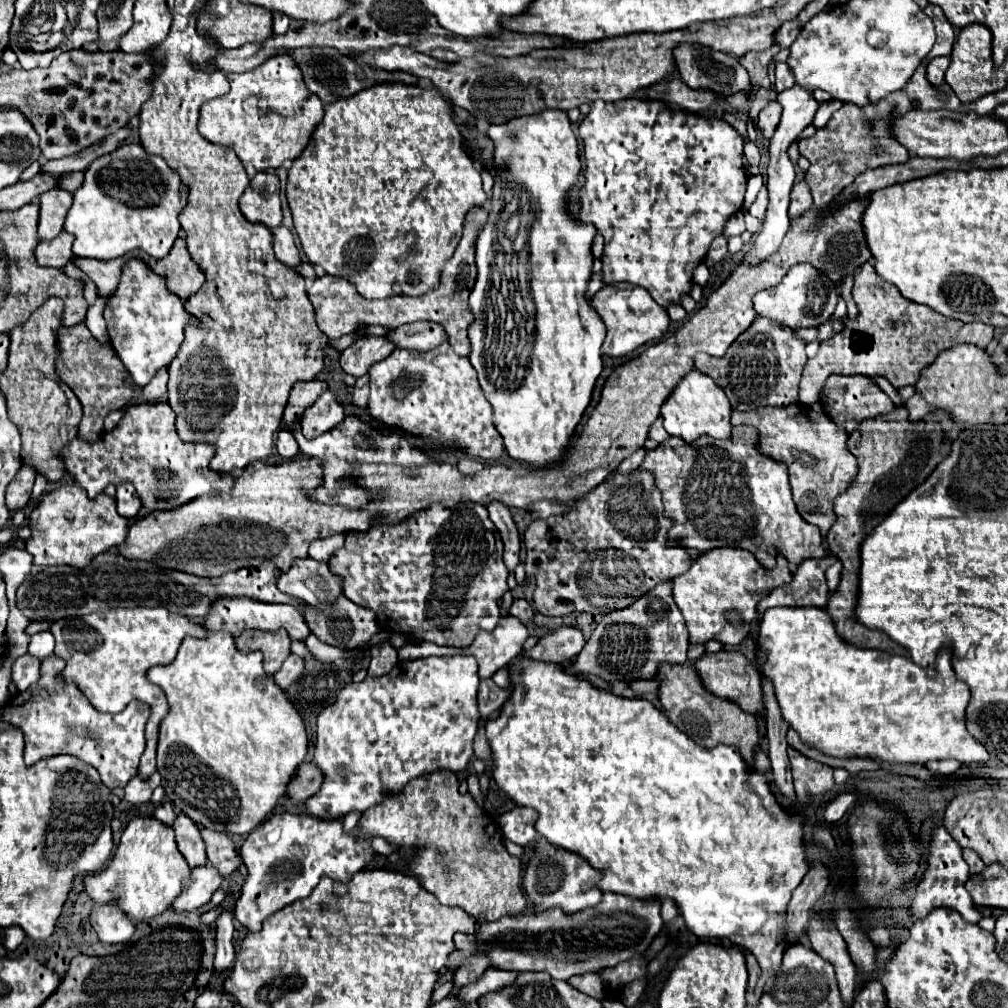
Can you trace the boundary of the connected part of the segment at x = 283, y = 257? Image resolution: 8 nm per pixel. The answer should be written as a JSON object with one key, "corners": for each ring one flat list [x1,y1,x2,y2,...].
{"corners":[[279,226,277,230,273,230,273,248,275,248,277,258,281,262,285,262,285,266,297,268,297,264,301,262,299,250,295,246,295,240,293,240,293,234,289,232,289,228]]}

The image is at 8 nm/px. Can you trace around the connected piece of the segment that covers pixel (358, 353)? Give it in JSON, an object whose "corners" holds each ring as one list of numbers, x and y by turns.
{"corners":[[365,336,365,338,359,338,357,342,353,342,347,350,343,350,339,362,347,374,359,378,359,376,367,374,367,370,373,362,387,358,393,350,395,350,395,344,387,336,379,336,379,338]]}

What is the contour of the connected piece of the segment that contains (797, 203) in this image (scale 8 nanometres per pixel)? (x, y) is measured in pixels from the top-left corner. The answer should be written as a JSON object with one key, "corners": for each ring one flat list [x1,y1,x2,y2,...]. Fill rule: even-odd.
{"corners":[[797,182,791,190,791,204,789,204,789,216,791,218,797,218,801,216,803,212,807,212,807,208,813,206,813,200,811,200,811,194,809,194,809,186,807,182]]}

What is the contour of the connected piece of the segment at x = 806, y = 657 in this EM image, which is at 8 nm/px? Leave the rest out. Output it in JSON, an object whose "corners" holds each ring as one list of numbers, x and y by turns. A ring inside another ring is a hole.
{"corners":[[769,608,761,620,761,636,759,636,759,656,767,654,767,662,761,668,761,674,771,678,775,684,775,694,781,706,781,714,783,718,791,724,791,728,795,728,801,736,803,742,815,746,817,750,837,756,837,758,881,758,887,762,907,762,907,764,925,764,929,760,945,760,945,758,955,758,963,764,985,764,989,760,989,752,985,750,985,746,981,742,977,742,965,726,965,710,969,704,969,686,965,682,959,682,955,678,953,666,951,663,952,653,949,645,940,650,936,665,934,667,917,666,913,660,905,658,905,656,895,656,889,652,881,652,881,650,867,650,867,648,857,648,845,640,841,640,837,636,837,630,833,626,833,620,829,618,829,614,823,608]]}

